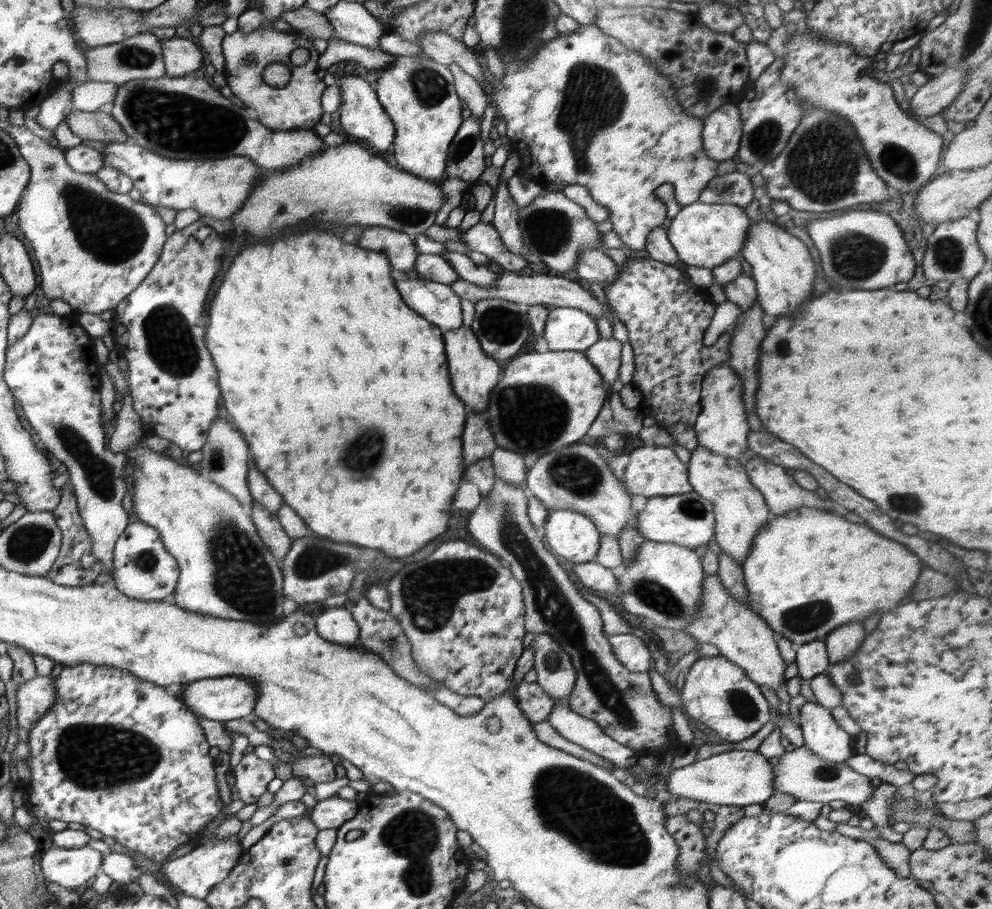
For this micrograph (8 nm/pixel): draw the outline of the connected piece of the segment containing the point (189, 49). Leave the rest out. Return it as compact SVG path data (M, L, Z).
M172 37L160 40L168 77L194 76L202 68L204 56L192 40L183 37Z

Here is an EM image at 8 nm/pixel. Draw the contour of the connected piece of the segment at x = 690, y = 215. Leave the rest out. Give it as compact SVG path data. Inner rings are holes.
M699 200L683 206L668 226L668 238L686 265L713 269L740 255L748 238L751 218L735 204L706 204Z

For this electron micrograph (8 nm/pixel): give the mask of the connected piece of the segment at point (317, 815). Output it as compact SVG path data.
M336 796L318 801L316 805L309 810L307 816L313 820L319 830L328 828L338 828L346 821L352 819L356 812L361 812L363 805L357 801L342 800Z

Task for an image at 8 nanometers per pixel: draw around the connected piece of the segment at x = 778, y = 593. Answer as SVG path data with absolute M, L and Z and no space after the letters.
M803 507L782 516L772 516L754 536L749 556L741 568L748 589L748 608L764 619L775 633L799 646L812 640L824 641L842 624L864 622L874 612L886 614L896 608L900 600L912 592L922 572L922 562L900 542L888 540L866 526L852 524L830 512Z

